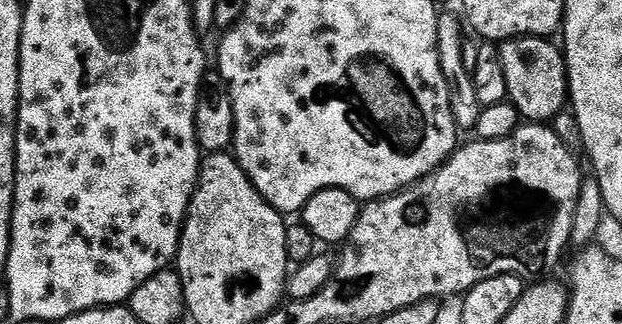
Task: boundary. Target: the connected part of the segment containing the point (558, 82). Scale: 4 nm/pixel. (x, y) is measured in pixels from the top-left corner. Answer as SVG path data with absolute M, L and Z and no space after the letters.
M513 38L509 42L498 43L499 59L505 68L507 97L511 105L519 109L520 119L531 124L547 124L562 112L569 102L569 83L567 80L567 59L560 47L547 38Z

